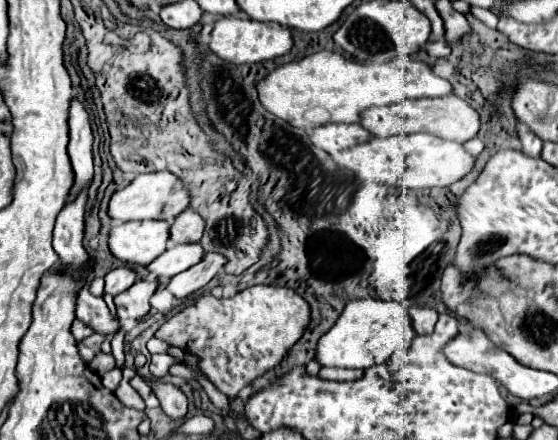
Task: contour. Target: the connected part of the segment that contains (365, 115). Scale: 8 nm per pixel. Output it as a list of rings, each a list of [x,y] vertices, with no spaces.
[[[446,94],[440,98],[420,98],[420,100],[404,100],[400,104],[390,104],[390,106],[380,106],[380,108],[368,108],[362,112],[360,118],[362,128],[366,128],[372,136],[386,138],[392,134],[414,134],[414,132],[428,132],[444,140],[454,140],[458,144],[464,144],[466,140],[474,138],[480,120],[476,110],[464,102],[462,98],[454,94]]]

